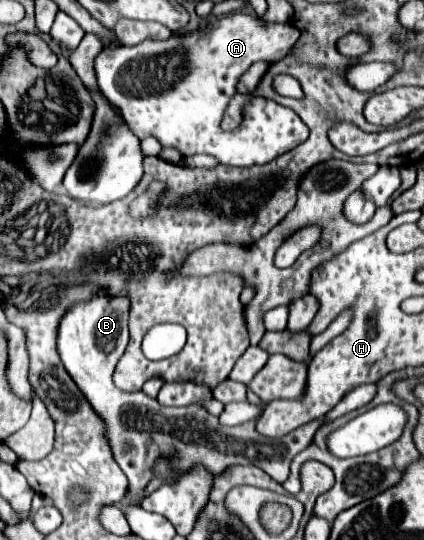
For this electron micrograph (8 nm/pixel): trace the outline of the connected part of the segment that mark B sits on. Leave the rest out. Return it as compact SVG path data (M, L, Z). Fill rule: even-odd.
M102 294L102 296L92 296L86 302L74 302L64 312L64 316L58 324L56 350L60 354L60 360L66 368L66 372L72 376L72 380L84 392L84 396L88 398L92 408L102 416L102 420L106 424L106 432L108 432L108 442L112 446L112 454L114 454L116 462L120 464L120 468L124 470L124 474L128 476L130 496L132 496L132 492L140 492L152 480L152 466L156 466L156 458L166 458L168 462L172 462L172 466L176 466L176 482L196 464L202 464L210 474L216 474L216 476L234 464L254 464L254 466L262 468L268 476L272 476L276 482L280 482L280 484L286 482L286 478L290 474L290 462L294 458L294 448L298 454L310 446L316 430L324 422L324 416L320 420L312 420L312 422L296 428L296 432L290 434L292 438L288 436L284 440L272 440L272 438L260 436L254 428L254 422L246 422L246 424L230 428L230 426L222 426L220 420L216 416L208 414L202 406L166 408L166 406L160 406L160 402L156 398L150 398L144 392L124 392L114 386L112 374L114 374L118 358L124 354L128 340L130 340L128 318L130 318L130 298L128 296Z

